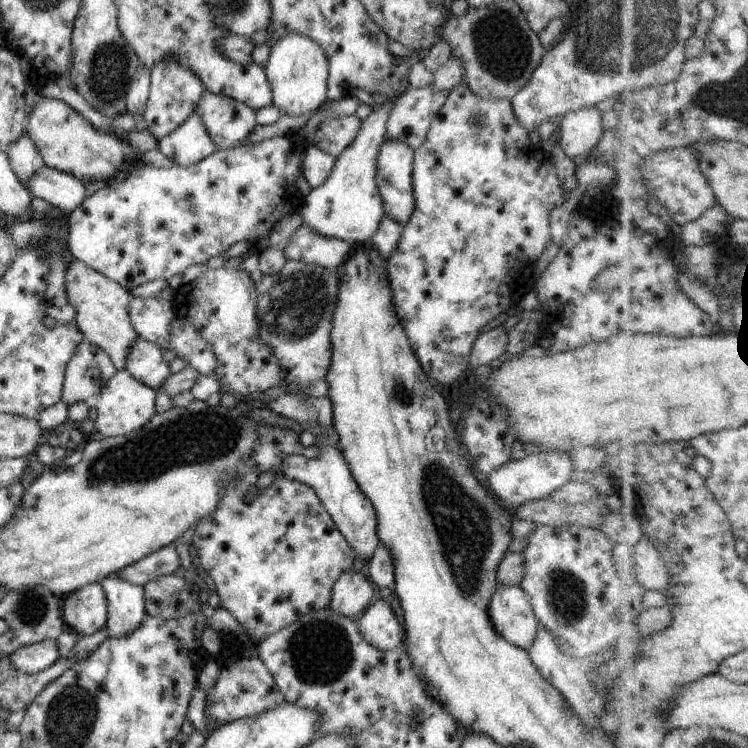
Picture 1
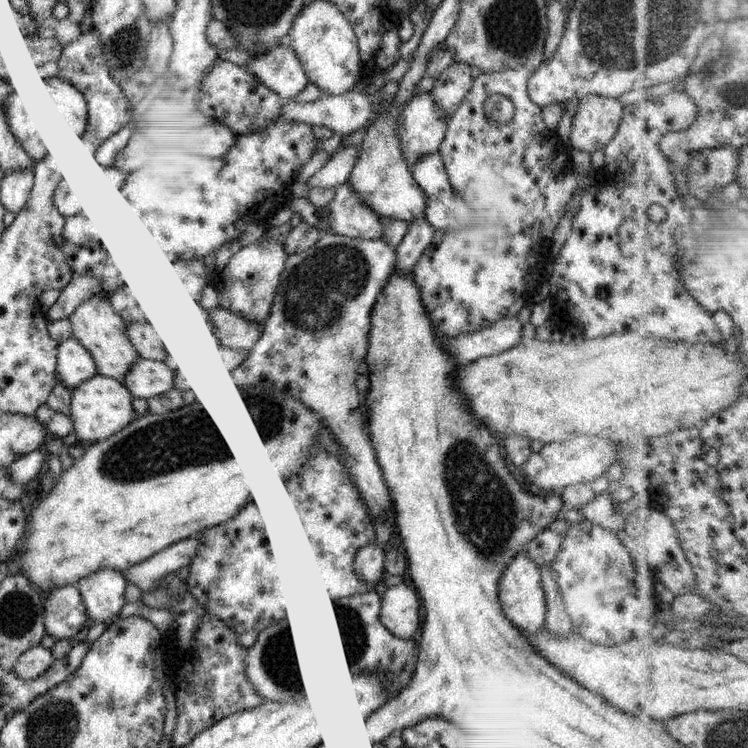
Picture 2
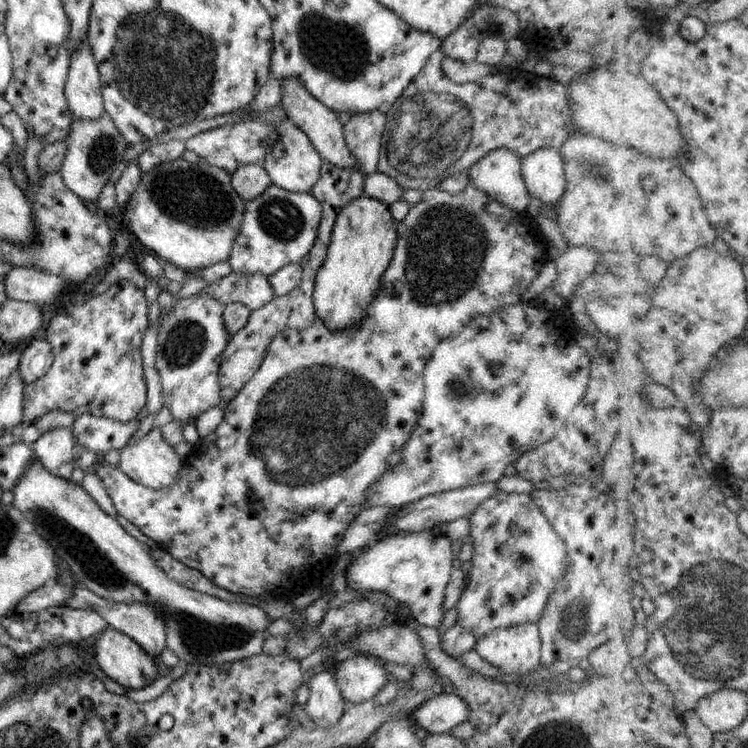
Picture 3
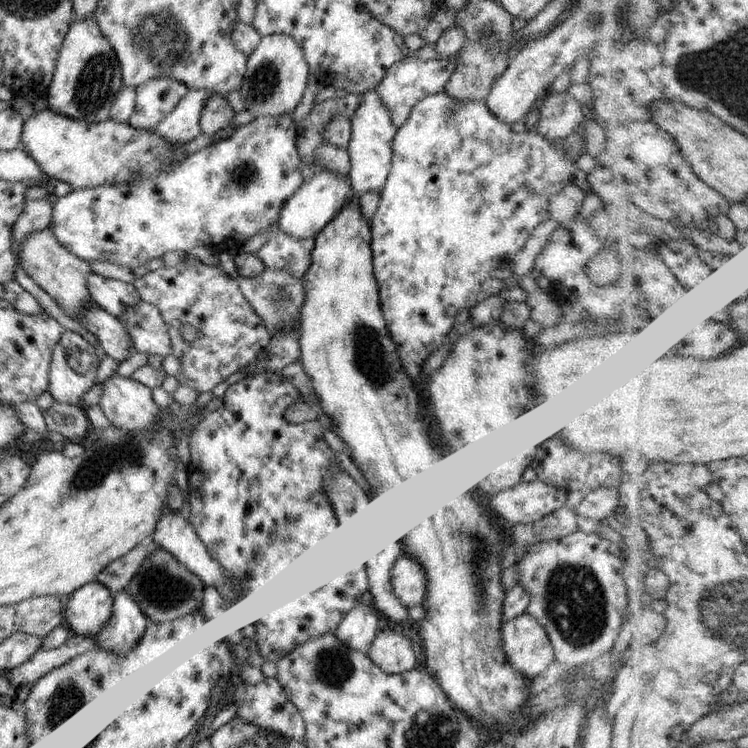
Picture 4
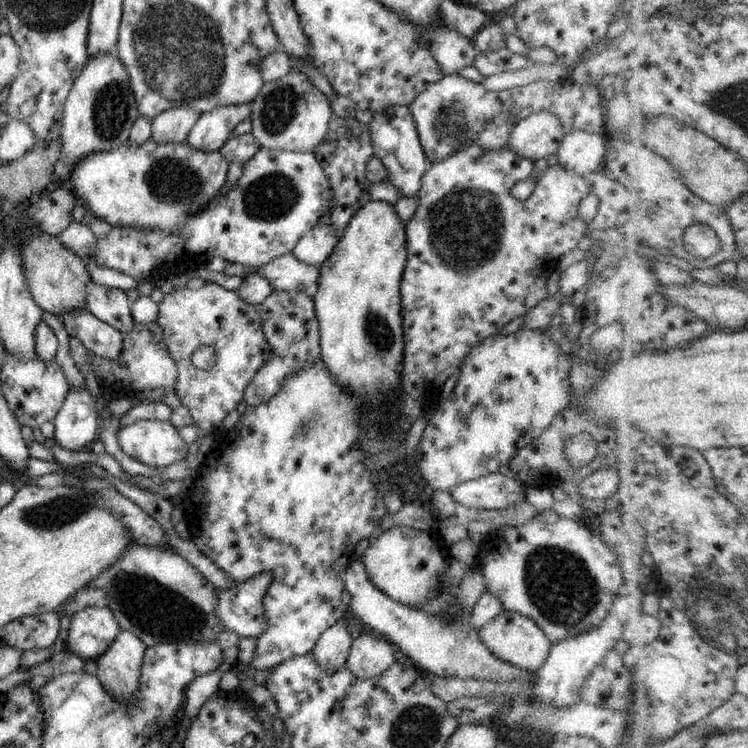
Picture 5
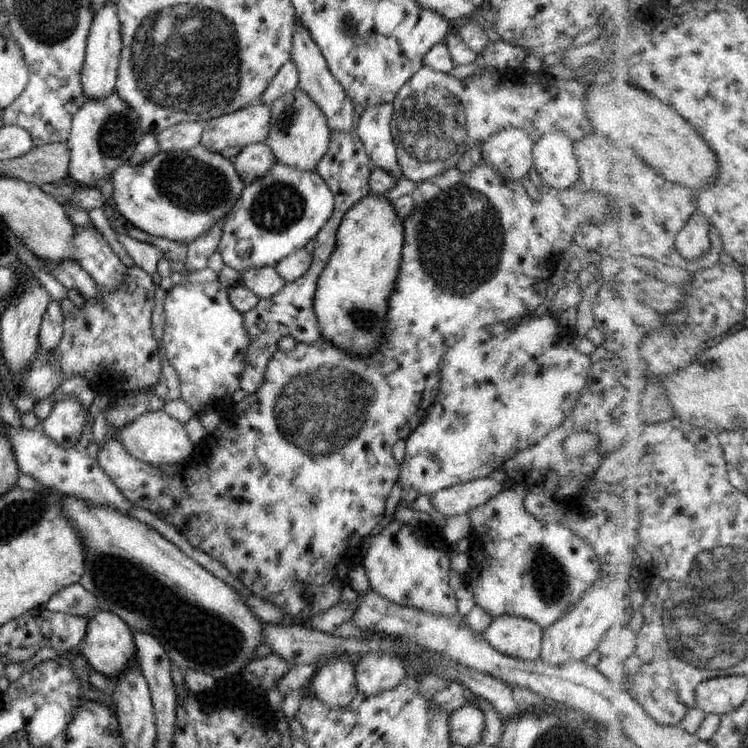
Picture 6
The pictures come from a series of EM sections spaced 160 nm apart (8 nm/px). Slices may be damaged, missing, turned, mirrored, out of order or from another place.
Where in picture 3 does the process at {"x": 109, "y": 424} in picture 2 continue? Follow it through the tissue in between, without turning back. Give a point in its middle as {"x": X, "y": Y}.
{"x": 150, "y": 462}

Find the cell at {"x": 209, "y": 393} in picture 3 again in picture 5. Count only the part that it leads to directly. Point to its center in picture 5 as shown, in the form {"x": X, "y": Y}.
{"x": 212, "y": 318}

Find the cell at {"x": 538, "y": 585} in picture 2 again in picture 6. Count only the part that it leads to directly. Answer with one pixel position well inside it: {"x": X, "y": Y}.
{"x": 514, "y": 636}

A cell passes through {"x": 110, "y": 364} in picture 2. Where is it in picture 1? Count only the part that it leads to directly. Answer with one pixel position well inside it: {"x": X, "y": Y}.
{"x": 101, "y": 306}

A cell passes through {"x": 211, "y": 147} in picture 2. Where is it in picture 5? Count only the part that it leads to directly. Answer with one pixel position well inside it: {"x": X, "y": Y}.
{"x": 210, "y": 130}

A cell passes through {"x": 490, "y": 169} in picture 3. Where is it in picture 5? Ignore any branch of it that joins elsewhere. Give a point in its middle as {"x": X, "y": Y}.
{"x": 536, "y": 138}

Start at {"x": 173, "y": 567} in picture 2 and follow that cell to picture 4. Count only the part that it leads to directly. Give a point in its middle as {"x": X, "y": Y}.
{"x": 117, "y": 575}

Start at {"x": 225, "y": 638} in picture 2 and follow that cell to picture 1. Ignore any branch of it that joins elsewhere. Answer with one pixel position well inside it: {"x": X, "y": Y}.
{"x": 245, "y": 689}

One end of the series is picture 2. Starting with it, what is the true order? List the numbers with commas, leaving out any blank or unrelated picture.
2, 1, 4, 5, 6, 3

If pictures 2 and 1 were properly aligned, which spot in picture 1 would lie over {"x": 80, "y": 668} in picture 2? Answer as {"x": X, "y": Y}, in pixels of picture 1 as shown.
{"x": 98, "y": 659}

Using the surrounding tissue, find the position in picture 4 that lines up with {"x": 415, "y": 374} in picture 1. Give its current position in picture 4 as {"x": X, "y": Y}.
{"x": 397, "y": 354}

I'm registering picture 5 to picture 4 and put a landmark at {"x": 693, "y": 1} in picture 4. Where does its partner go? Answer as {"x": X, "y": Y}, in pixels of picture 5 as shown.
{"x": 721, "y": 35}

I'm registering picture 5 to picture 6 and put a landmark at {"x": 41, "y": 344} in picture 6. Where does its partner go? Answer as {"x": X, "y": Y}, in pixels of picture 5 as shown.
{"x": 36, "y": 371}

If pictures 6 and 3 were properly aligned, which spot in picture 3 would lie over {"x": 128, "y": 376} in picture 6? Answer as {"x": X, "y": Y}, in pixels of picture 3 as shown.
{"x": 118, "y": 392}

